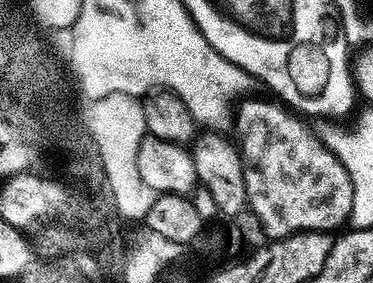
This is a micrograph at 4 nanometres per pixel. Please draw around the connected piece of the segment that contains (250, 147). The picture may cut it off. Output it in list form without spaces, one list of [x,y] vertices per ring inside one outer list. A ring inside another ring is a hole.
[[[248,100],[238,108],[238,124],[248,128],[244,132],[242,159],[250,212],[260,219],[259,227],[268,238],[343,229],[352,214],[354,190],[350,174],[327,143],[300,121],[303,119],[299,115],[276,104]]]

